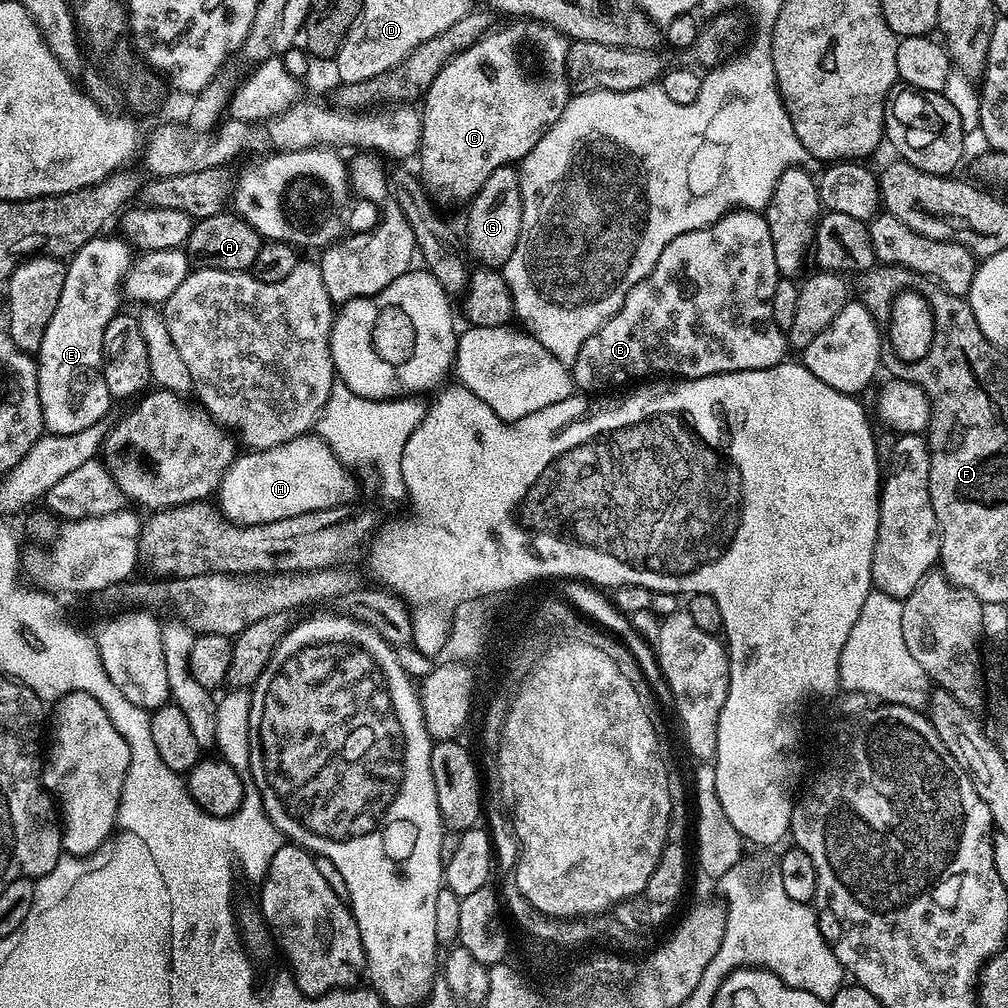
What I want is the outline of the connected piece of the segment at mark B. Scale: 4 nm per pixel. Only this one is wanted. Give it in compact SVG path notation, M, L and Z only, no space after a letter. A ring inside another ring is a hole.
M733 210L727 212L718 222L706 226L702 230L690 230L686 234L678 234L662 250L658 257L658 262L654 270L642 282L638 282L626 294L626 302L622 302L620 312L608 319L600 329L597 330L578 350L576 361L570 365L570 373L573 385L584 394L600 394L603 388L612 388L615 384L624 384L627 380L632 380L635 376L648 378L651 372L661 372L664 378L687 378L697 380L703 376L717 376L723 372L741 372L742 370L766 370L779 364L785 363L787 352L790 352L790 345L786 333L774 322L774 310L772 309L772 299L774 298L774 286L781 280L780 271L774 262L774 242L770 238L770 226L768 219L759 212L747 210Z

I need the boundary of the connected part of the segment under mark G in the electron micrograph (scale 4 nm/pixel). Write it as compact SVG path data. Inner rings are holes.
M513 166L499 167L482 184L468 204L466 246L483 267L503 267L517 245L521 233L521 190L519 171Z

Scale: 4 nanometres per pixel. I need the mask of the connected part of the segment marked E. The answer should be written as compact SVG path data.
M108 235L96 236L72 254L66 266L62 294L58 298L58 310L54 310L54 318L50 318L46 334L42 334L36 373L42 418L45 429L51 434L78 434L86 430L86 426L101 423L108 407L114 404L104 377L104 331L121 311L123 279L132 266L134 254L126 240Z

